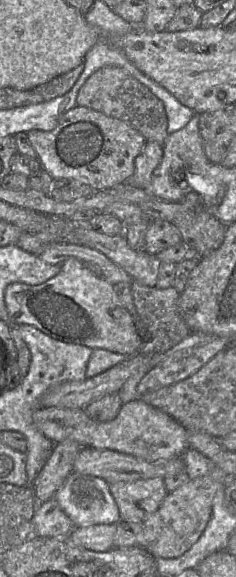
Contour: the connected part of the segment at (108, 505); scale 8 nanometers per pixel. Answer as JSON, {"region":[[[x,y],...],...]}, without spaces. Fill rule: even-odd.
{"region":[[[72,471],[54,494],[75,527],[117,524],[119,508],[102,478]]]}

